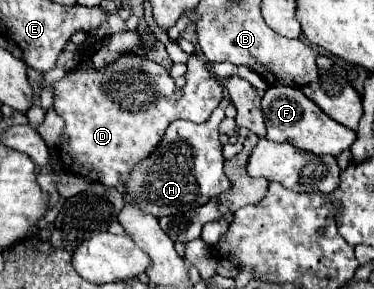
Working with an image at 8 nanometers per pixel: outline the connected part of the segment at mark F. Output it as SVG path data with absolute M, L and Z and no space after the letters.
M269 87L263 95L263 117L267 125L267 139L279 143L291 143L297 149L311 151L315 155L331 155L339 157L343 151L351 149L357 133L331 117L327 117L311 99L307 99L301 89L295 87Z

